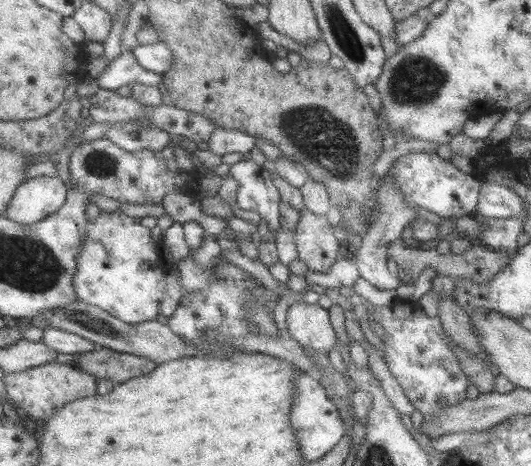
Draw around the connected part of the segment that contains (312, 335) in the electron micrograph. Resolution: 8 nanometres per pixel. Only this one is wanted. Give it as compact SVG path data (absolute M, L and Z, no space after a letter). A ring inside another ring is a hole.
M294 302L288 308L286 323L290 336L301 346L327 354L336 344L329 310L318 303Z

